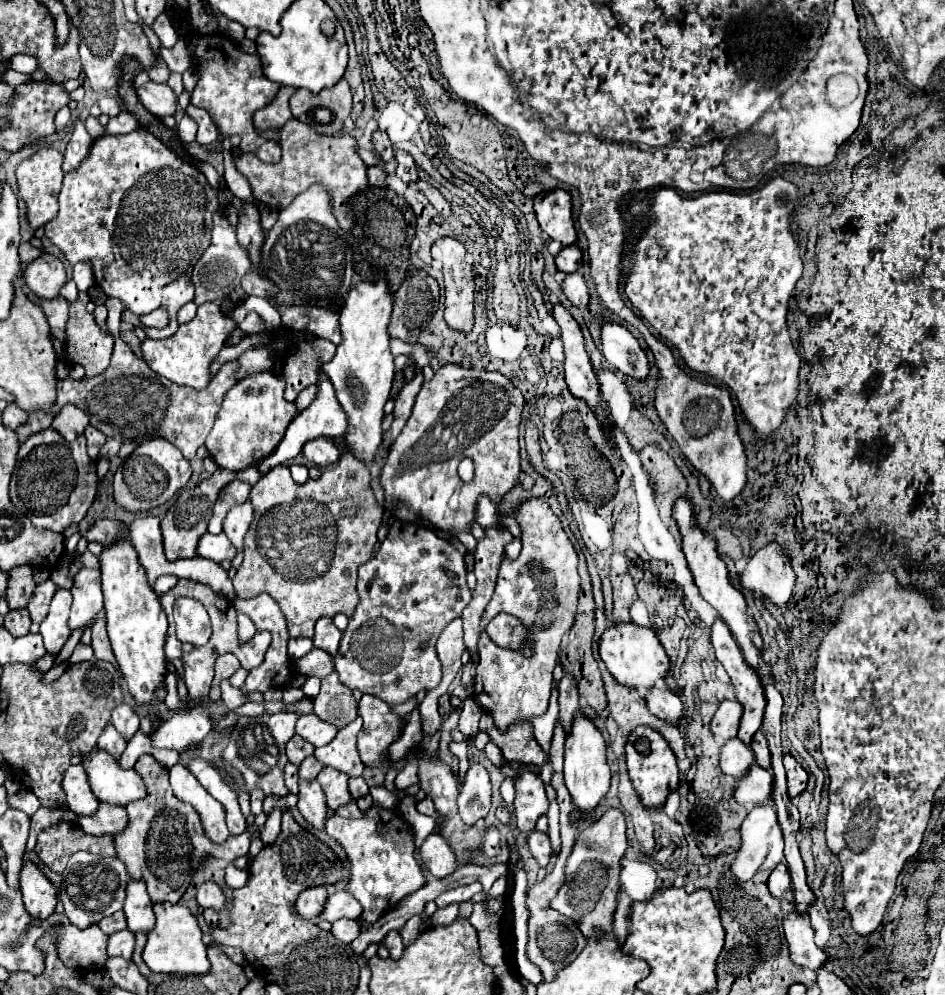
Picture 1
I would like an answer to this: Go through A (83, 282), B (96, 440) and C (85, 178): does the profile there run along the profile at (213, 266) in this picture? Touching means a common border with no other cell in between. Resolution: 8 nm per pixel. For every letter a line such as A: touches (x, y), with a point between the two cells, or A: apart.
A: apart
B: apart
C: touches (202, 254)

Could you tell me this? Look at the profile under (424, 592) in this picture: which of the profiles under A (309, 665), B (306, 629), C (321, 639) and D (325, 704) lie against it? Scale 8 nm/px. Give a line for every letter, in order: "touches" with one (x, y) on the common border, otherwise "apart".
A: touches (333, 663)
B: touches (356, 588)
C: touches (339, 644)
D: touches (343, 682)

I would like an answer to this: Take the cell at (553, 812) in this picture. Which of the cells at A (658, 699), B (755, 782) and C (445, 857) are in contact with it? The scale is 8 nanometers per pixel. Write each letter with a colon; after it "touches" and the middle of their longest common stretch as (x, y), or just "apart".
A: apart
B: apart
C: apart

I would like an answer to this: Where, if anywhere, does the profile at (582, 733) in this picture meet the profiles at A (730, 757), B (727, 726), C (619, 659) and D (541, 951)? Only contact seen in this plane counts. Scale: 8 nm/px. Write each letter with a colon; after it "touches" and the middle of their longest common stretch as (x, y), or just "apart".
A: apart
B: apart
C: apart
D: touches (562, 772)

